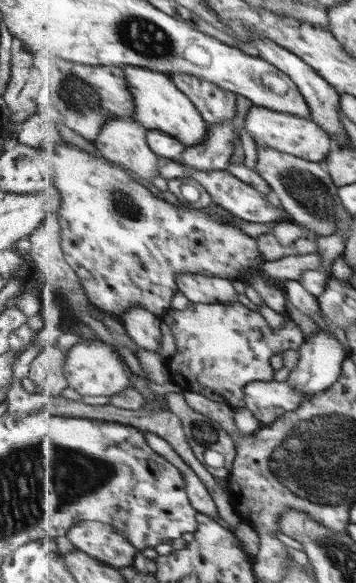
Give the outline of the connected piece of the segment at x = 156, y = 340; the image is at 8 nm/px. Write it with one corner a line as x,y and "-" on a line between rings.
135,306
127,310
120,321
128,336
139,348
153,353
159,351
162,322
160,316
143,306

